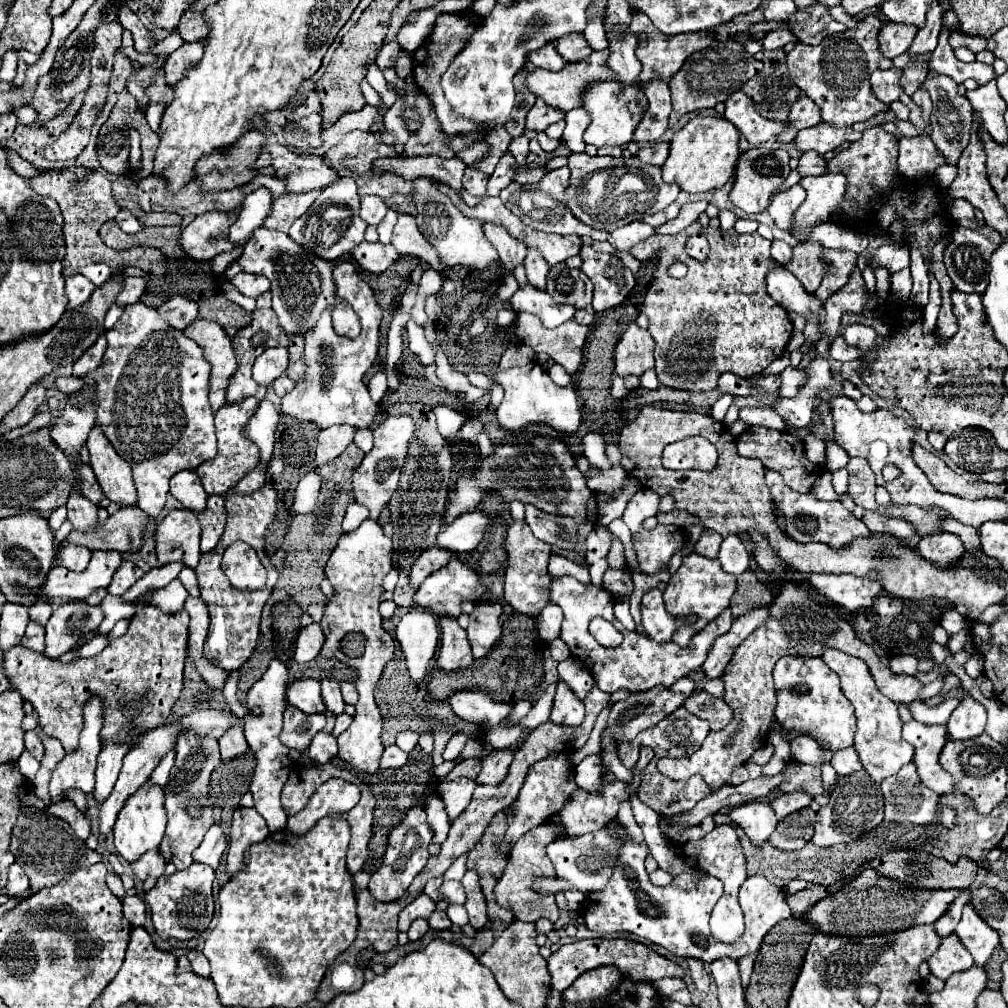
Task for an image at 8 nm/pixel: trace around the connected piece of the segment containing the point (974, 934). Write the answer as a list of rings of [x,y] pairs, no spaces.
[[[963,907],[963,919],[959,921],[955,929],[957,937],[965,945],[965,949],[973,955],[975,965],[985,965],[993,953],[993,949],[999,945],[999,935],[989,925],[983,923],[983,919],[973,911],[973,907]]]

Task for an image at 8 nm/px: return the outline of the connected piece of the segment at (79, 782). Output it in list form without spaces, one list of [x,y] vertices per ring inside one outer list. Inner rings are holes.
[[[91,699],[85,709],[85,725],[81,731],[81,739],[79,739],[79,749],[73,755],[65,755],[65,759],[57,765],[57,769],[51,775],[51,785],[49,785],[49,795],[51,795],[51,803],[57,803],[61,799],[65,799],[65,791],[67,789],[81,789],[83,793],[93,793],[95,787],[95,767],[97,767],[97,755],[101,751],[101,741],[99,741],[99,731],[103,725],[103,707],[101,707],[101,699]]]

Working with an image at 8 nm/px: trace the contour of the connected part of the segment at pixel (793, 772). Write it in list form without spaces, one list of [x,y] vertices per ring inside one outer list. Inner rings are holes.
[[[789,761],[787,767],[783,769],[785,773],[785,779],[779,783],[779,789],[783,793],[791,793],[795,791],[795,787],[801,787],[805,789],[811,797],[817,797],[817,795],[823,795],[823,793],[833,793],[835,787],[841,783],[841,775],[837,775],[835,783],[827,789],[823,785],[823,779],[821,779],[821,769],[819,767],[813,767],[813,765],[805,765],[805,763],[795,763],[795,761]]]

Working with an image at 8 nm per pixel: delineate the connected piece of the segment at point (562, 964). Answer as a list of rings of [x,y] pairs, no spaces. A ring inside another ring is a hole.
[[[583,939],[583,941],[573,941],[567,945],[561,945],[559,951],[555,951],[549,959],[549,973],[551,973],[551,983],[555,991],[565,991],[579,975],[585,971],[603,967],[603,965],[615,965],[625,977],[631,977],[633,981],[657,981],[661,977],[683,977],[681,965],[673,963],[671,959],[655,953],[647,945],[629,941],[629,939]]]

